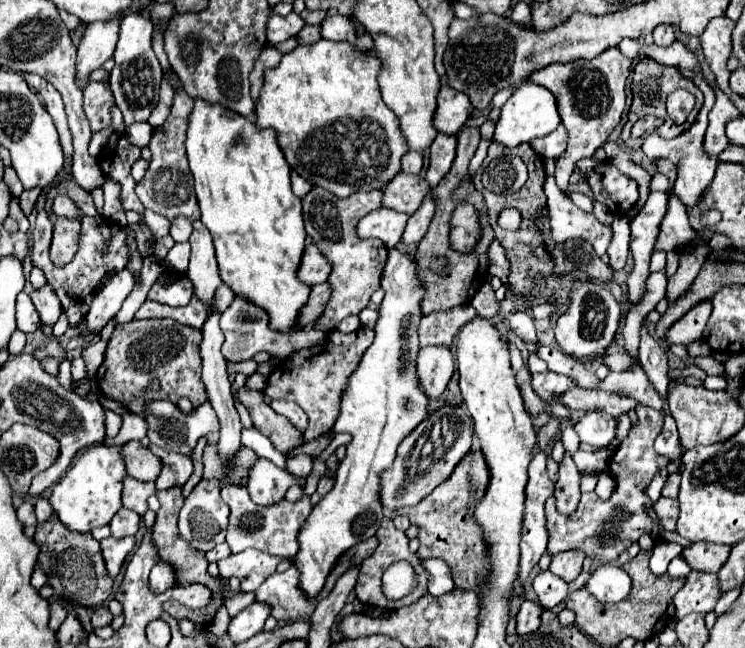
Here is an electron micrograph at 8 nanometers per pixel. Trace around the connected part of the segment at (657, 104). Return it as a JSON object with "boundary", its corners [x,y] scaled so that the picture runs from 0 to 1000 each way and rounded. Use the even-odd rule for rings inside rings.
{"boundary":[[[862,90],[862,93],[851,102],[851,117],[848,117],[848,148],[851,148],[851,154],[848,154],[848,164],[846,164],[846,173],[843,173],[843,188],[838,191],[835,207],[832,207],[832,216],[835,216],[838,225],[843,225],[846,231],[854,231],[854,216],[846,213],[846,198],[848,198],[848,191],[854,188],[854,182],[862,182],[862,179],[870,179],[870,176],[872,176],[872,179],[889,182],[891,191],[881,201],[881,207],[889,210],[889,213],[894,213],[894,216],[902,216],[902,213],[913,210],[913,207],[932,188],[932,182],[934,182],[934,176],[937,176],[937,170],[942,167],[942,157],[945,157],[945,148],[942,148],[940,136],[937,136],[934,130],[929,130],[929,123],[918,120],[915,111],[913,111],[907,102],[894,102],[894,99],[886,99],[886,96],[875,93],[875,90]],[[910,136],[918,136],[918,139],[923,139],[923,142],[929,142],[929,145],[934,148],[934,167],[926,173],[923,185],[921,185],[918,191],[913,191],[913,194],[905,191],[905,188],[897,182],[897,176],[894,176],[894,148],[897,148],[899,142],[910,139]]]}

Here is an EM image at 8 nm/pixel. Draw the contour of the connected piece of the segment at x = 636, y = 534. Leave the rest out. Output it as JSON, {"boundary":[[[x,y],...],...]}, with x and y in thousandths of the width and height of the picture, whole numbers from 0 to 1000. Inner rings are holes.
{"boundary":[[[859,623],[854,627],[854,639],[856,639],[856,651],[848,654],[843,673],[832,682],[832,694],[824,698],[819,710],[819,728],[827,741],[827,753],[816,772],[805,772],[800,759],[784,759],[768,796],[752,796],[744,765],[733,772],[730,787],[733,787],[738,858],[757,852],[757,849],[781,849],[795,864],[824,867],[838,849],[846,846],[846,840],[856,836],[864,821],[875,827],[875,833],[889,833],[891,815],[886,815],[886,802],[878,802],[870,793],[875,772],[870,769],[867,753],[875,744],[881,725],[899,713],[894,704],[881,701],[875,691],[878,676],[883,673],[891,645],[886,636],[870,627],[859,627]]]}

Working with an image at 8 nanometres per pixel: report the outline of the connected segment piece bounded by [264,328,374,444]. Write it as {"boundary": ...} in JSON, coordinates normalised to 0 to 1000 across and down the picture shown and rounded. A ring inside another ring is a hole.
{"boundary":[[[481,506],[478,512],[462,515],[456,509],[443,509],[438,515],[438,525],[419,537],[408,537],[395,543],[389,552],[384,552],[373,565],[384,565],[379,571],[368,571],[362,580],[360,596],[354,599],[354,608],[365,611],[368,617],[392,617],[397,620],[416,645],[413,664],[408,667],[408,685],[416,679],[424,679],[427,673],[443,667],[448,660],[456,639],[456,611],[464,596],[467,580],[475,574],[486,543],[499,531],[502,512],[494,506]]]}

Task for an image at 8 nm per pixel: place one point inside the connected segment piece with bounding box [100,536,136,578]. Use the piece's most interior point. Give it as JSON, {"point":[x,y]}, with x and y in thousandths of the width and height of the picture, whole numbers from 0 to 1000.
{"point":[153,850]}

